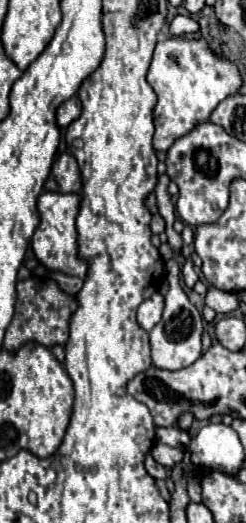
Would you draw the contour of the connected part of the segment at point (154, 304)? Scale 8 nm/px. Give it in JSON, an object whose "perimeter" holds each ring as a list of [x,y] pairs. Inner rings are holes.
{"perimeter":[[[159,293],[151,295],[151,299],[143,301],[137,309],[137,323],[141,329],[151,331],[155,327],[155,323],[159,323],[163,313],[163,297]]]}

